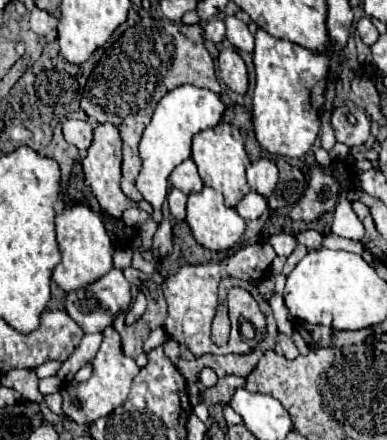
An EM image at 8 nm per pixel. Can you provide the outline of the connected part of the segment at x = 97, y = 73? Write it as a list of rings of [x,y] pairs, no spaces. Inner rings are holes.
[[[144,16],[136,26],[128,28],[98,60],[94,66],[80,108],[100,124],[114,124],[120,130],[124,144],[124,160],[122,160],[122,190],[128,198],[136,203],[143,199],[136,189],[135,181],[142,170],[142,158],[138,152],[138,142],[148,126],[154,108],[160,98],[164,98],[170,90],[192,84],[200,88],[208,88],[216,94],[224,94],[224,86],[218,82],[214,72],[214,60],[204,48],[202,28],[194,26],[178,26],[164,28],[164,20],[156,20]],[[172,56],[172,62],[170,62]]]

